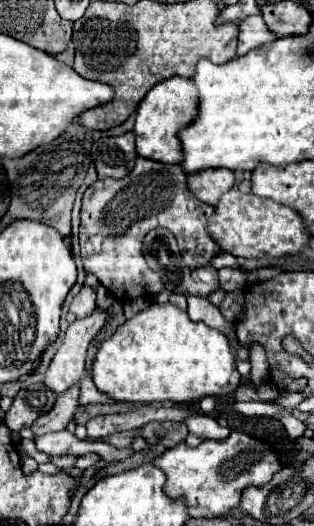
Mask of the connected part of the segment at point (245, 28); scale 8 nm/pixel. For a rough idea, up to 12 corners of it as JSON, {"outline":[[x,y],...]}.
{"outline":[[262,16],[238,24],[238,56],[276,40]]}

